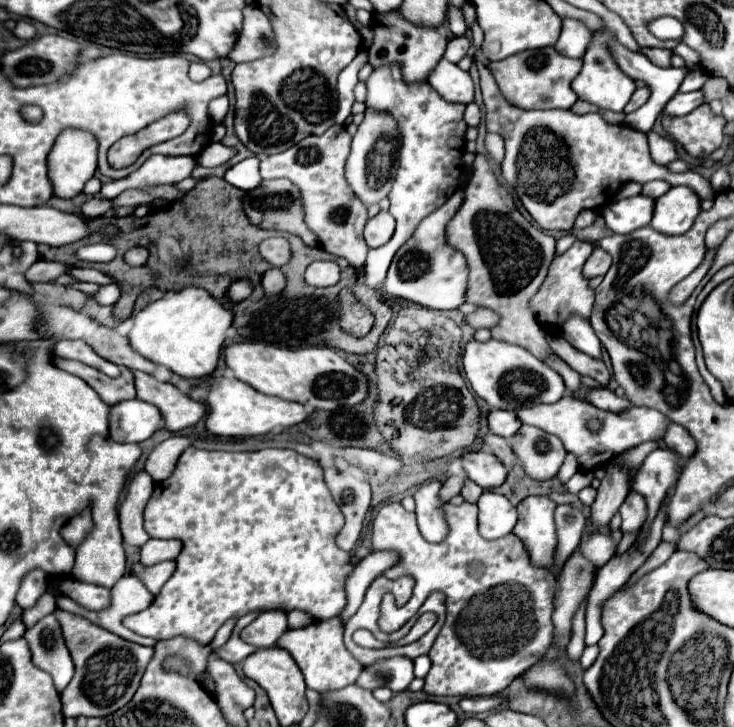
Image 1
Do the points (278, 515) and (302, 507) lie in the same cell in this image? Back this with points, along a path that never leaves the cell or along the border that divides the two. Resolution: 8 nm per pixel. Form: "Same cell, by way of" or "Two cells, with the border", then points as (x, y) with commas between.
Same cell, by way of (290, 513)

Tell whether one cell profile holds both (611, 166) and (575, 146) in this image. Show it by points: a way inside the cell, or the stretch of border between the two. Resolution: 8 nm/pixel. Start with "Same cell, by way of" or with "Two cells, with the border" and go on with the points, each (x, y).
Same cell, by way of (587, 169)

